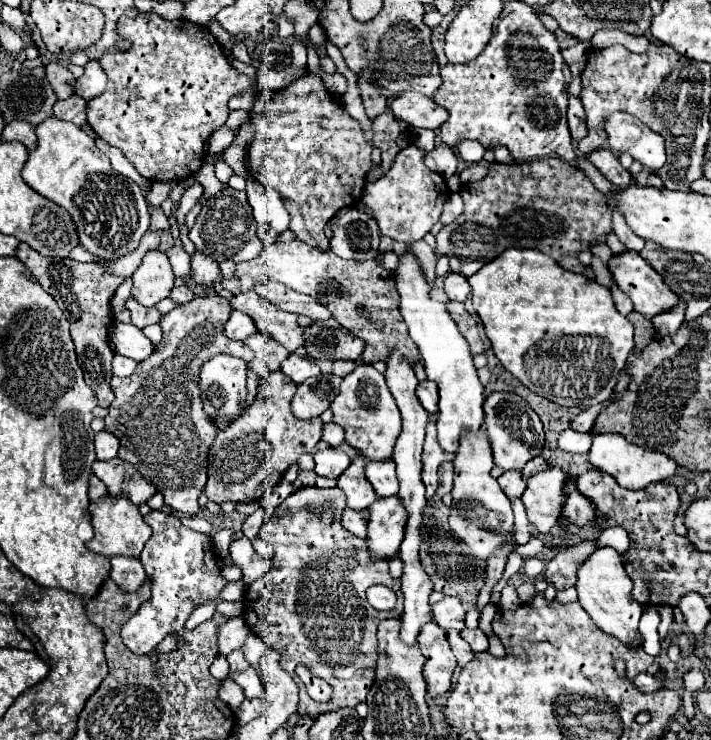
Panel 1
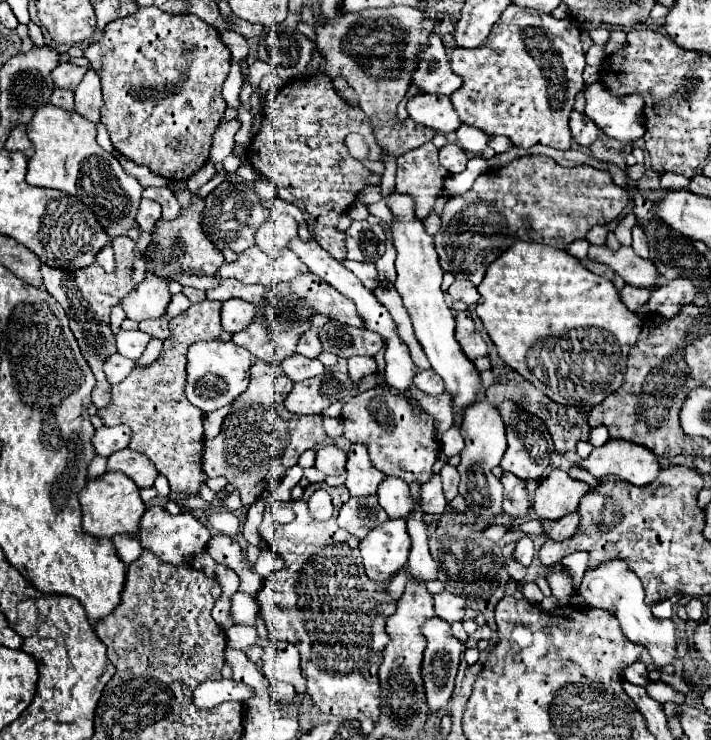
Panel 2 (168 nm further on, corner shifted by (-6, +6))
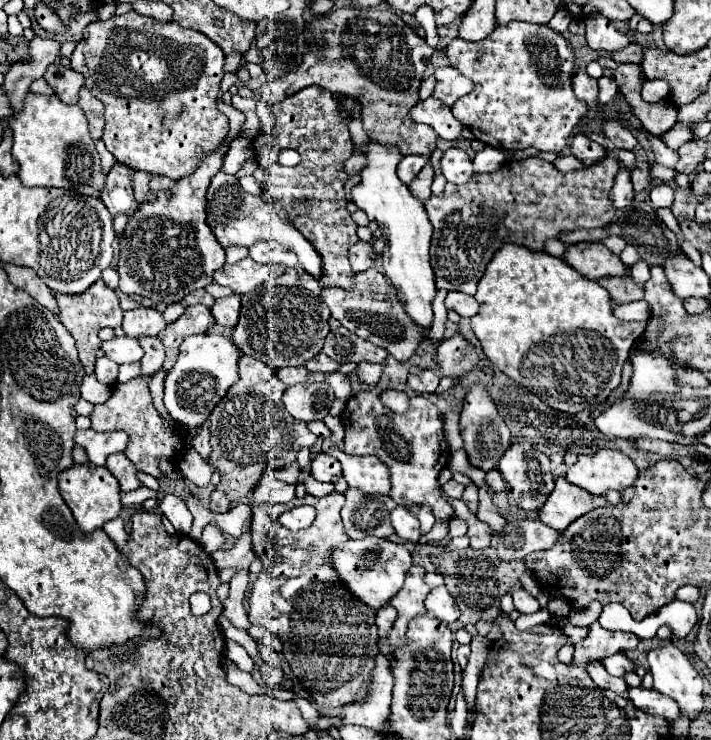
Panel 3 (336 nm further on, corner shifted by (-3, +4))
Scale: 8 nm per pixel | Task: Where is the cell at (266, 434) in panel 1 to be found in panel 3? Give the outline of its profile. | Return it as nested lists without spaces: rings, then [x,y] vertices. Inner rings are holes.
[[[239,357],[239,381],[227,389],[227,395],[215,405],[209,415],[211,431],[211,461],[221,473],[221,483],[211,493],[211,511],[227,513],[235,499],[247,499],[263,477],[269,461],[293,463],[297,451],[311,447],[317,437],[307,429],[307,423],[291,419],[283,411],[281,395],[285,385],[275,377],[275,371],[255,357]]]

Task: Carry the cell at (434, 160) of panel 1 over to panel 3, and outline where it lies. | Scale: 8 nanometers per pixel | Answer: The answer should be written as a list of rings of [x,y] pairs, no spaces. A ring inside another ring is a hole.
[[[449,149],[449,151],[445,151],[445,155],[441,159],[441,169],[443,169],[445,179],[449,183],[455,183],[455,185],[467,183],[471,179],[471,175],[473,175],[471,159],[461,149]]]

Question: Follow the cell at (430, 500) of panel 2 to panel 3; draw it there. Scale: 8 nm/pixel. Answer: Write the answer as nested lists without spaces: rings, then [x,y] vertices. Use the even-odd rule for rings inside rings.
[[[413,505],[409,511],[419,519],[419,523],[421,523],[421,533],[423,533],[423,535],[425,535],[425,533],[429,533],[429,531],[431,531],[431,527],[433,527],[433,523],[435,523],[435,517],[431,515],[429,507]]]

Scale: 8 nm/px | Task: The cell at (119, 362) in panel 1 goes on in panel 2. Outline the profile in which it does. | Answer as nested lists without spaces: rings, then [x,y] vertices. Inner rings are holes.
[[[114,353],[106,363],[104,363],[104,373],[108,377],[108,381],[112,385],[120,383],[132,369],[134,369],[134,361],[130,361],[128,357],[122,357],[120,353]]]

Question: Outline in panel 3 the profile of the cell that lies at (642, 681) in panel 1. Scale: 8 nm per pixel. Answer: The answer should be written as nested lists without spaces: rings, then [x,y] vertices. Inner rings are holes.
[[[619,653],[619,655],[613,655],[613,657],[607,657],[607,659],[601,659],[601,665],[607,669],[609,675],[613,677],[623,677],[627,671],[633,671],[633,665],[631,661],[627,659],[627,655]]]

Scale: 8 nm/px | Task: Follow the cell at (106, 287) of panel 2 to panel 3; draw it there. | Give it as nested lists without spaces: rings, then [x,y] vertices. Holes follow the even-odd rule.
[[[97,281],[95,285],[91,285],[85,293],[81,295],[57,295],[57,305],[61,309],[59,313],[59,319],[61,323],[65,325],[65,329],[73,335],[75,343],[77,343],[77,351],[79,351],[79,359],[83,361],[83,367],[85,371],[93,371],[93,365],[95,365],[95,353],[99,351],[99,345],[101,345],[101,339],[97,337],[97,331],[101,327],[115,327],[115,325],[121,325],[121,319],[123,319],[123,311],[119,307],[119,299],[117,295],[103,283],[103,281]]]

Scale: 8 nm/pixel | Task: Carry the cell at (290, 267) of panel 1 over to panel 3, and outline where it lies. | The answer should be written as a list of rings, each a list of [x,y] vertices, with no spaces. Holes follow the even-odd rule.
[[[245,257],[233,265],[225,263],[219,271],[213,273],[213,277],[215,277],[215,283],[227,285],[233,289],[233,293],[243,295],[271,279],[281,277],[283,273],[285,273],[285,267],[261,265],[261,263],[255,263],[251,257]]]

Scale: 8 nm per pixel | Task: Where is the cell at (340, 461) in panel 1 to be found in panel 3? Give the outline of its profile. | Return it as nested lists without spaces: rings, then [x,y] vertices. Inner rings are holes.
[[[317,453],[313,457],[309,473],[311,473],[311,477],[315,477],[317,481],[323,481],[323,483],[337,483],[343,477],[339,461],[327,453]]]

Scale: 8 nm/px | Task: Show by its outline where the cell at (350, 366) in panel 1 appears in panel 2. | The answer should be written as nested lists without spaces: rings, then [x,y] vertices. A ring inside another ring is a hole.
[[[350,357],[348,359],[348,375],[352,381],[360,381],[364,375],[376,371],[376,361],[370,357]]]

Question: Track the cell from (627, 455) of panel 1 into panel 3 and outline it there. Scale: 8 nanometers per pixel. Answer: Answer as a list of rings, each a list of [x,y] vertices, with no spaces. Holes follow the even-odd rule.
[[[601,449],[595,455],[579,455],[565,479],[593,495],[605,495],[611,489],[623,491],[633,485],[637,473],[639,469],[625,453]]]

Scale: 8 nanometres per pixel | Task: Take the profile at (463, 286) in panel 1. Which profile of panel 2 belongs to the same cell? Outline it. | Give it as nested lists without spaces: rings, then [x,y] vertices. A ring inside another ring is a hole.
[[[456,279],[450,289],[448,289],[450,297],[452,299],[460,299],[464,301],[466,305],[474,305],[478,299],[480,299],[480,293],[476,289],[476,285],[472,281],[466,281],[466,279]]]

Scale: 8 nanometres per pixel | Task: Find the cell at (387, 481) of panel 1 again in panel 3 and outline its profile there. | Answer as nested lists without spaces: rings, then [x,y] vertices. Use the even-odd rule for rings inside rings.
[[[397,507],[391,513],[391,523],[395,527],[395,533],[403,539],[403,541],[411,541],[415,543],[419,539],[419,521],[405,509],[405,507]]]

